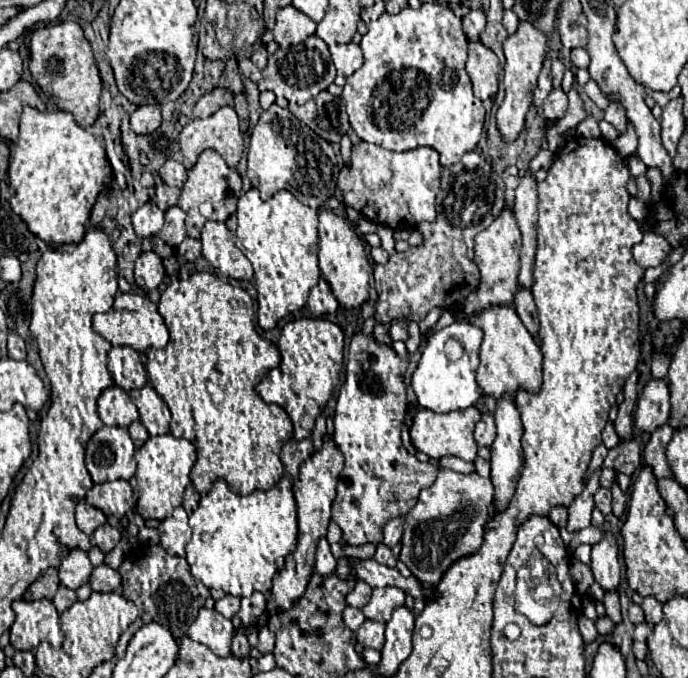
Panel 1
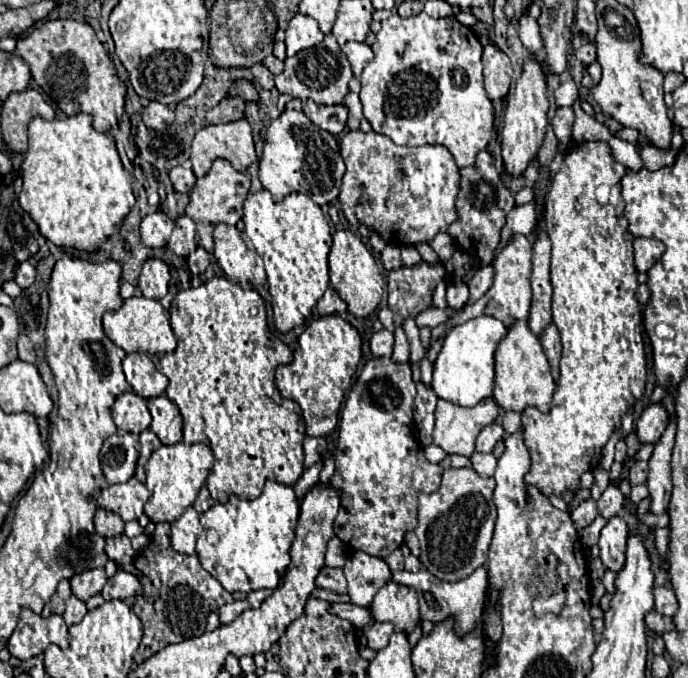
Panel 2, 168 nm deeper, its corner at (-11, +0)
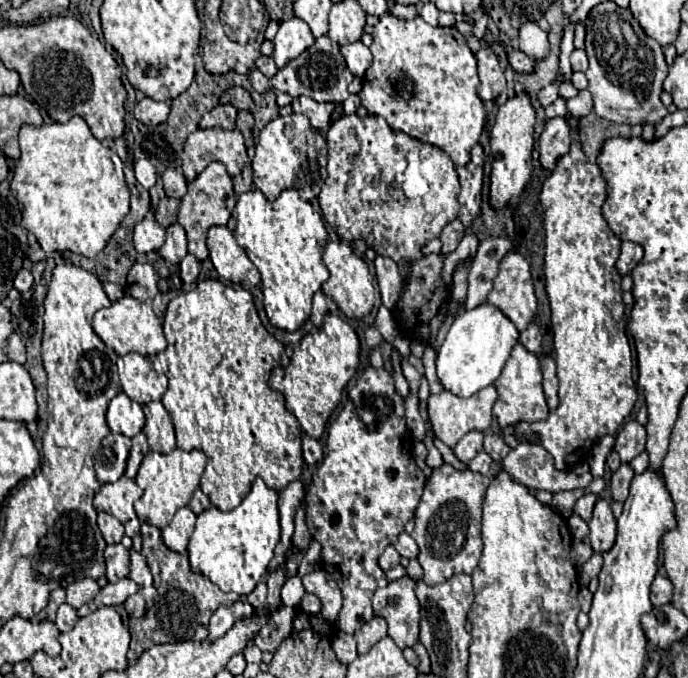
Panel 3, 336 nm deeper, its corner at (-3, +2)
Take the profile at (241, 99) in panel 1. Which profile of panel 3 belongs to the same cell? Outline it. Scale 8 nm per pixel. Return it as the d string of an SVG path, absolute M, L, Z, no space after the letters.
M241 110L241 112L239 112L239 118L237 118L237 128L243 132L247 148L251 148L251 146L254 146L255 144L252 134L254 123L255 121L253 116L251 116L251 112L247 112L247 110Z

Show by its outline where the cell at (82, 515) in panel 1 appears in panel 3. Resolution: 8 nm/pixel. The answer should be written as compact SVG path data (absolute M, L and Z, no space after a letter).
M99 512L97 524L99 524L99 530L101 530L101 534L103 534L103 538L105 538L107 544L121 542L125 530L123 530L123 524L115 516L111 516L107 512Z

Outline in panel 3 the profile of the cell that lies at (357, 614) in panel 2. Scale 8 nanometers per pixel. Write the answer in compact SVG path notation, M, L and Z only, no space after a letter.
M305 594L305 598L301 600L299 608L303 608L303 612L319 614L319 612L321 612L321 600L319 600L315 594Z

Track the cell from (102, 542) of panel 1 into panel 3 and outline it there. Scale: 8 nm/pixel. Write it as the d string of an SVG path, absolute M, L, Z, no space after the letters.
M109 544L103 552L107 564L107 580L115 582L129 574L129 552L123 544Z

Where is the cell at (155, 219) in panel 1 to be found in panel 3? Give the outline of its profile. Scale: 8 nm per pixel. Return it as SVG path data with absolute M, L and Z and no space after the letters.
M147 214L133 230L133 246L137 252L159 250L165 242L165 228L155 220L153 214Z

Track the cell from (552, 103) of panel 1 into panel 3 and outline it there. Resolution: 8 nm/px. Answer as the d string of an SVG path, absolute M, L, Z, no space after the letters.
M551 118L545 124L545 130L539 138L539 154L541 166L545 170L553 170L557 160L569 152L571 146L571 128L565 118Z

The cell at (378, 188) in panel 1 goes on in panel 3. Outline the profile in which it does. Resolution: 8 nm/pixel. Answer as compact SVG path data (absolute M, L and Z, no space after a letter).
M357 114L343 116L331 124L327 132L329 162L327 180L319 194L319 206L325 220L343 240L365 240L377 254L389 256L395 262L419 260L421 246L437 238L445 224L455 220L459 212L459 180L451 158L437 146L415 140L403 132L391 132L379 116L359 118Z

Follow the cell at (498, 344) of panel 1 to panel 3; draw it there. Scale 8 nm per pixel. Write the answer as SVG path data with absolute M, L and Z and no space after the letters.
M517 342L511 350L511 358L507 360L501 376L495 380L495 388L497 388L497 402L493 406L493 414L497 416L499 424L505 426L513 426L519 420L527 420L527 422L537 422L537 420L545 420L549 414L543 390L541 390L541 366L537 360L537 354L529 352L521 342Z

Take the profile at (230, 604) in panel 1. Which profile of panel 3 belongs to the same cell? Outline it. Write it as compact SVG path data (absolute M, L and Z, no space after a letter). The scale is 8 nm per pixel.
M235 602L235 604L223 604L219 606L209 622L209 636L207 640L215 640L219 636L223 636L223 632L227 632L227 628L231 628L231 624L239 618L239 616L247 616L247 612L253 612L253 606L249 602Z

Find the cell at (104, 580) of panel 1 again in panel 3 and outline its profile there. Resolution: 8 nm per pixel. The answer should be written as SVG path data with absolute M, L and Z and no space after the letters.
M121 578L115 584L107 584L99 590L99 594L95 596L94 602L96 606L119 606L127 600L127 596L137 592L137 584L131 578Z

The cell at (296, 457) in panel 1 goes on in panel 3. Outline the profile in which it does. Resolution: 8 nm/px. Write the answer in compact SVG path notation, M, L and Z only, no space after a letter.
M303 434L303 458L305 458L305 462L309 466L319 464L323 460L323 448L321 448L321 444L315 438L307 436L307 434Z

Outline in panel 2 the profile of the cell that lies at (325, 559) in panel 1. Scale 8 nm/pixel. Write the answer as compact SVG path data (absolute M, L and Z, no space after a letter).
M323 568L319 572L319 576L315 578L317 588L325 588L337 594L345 594L347 592L347 580L343 576L341 568Z

